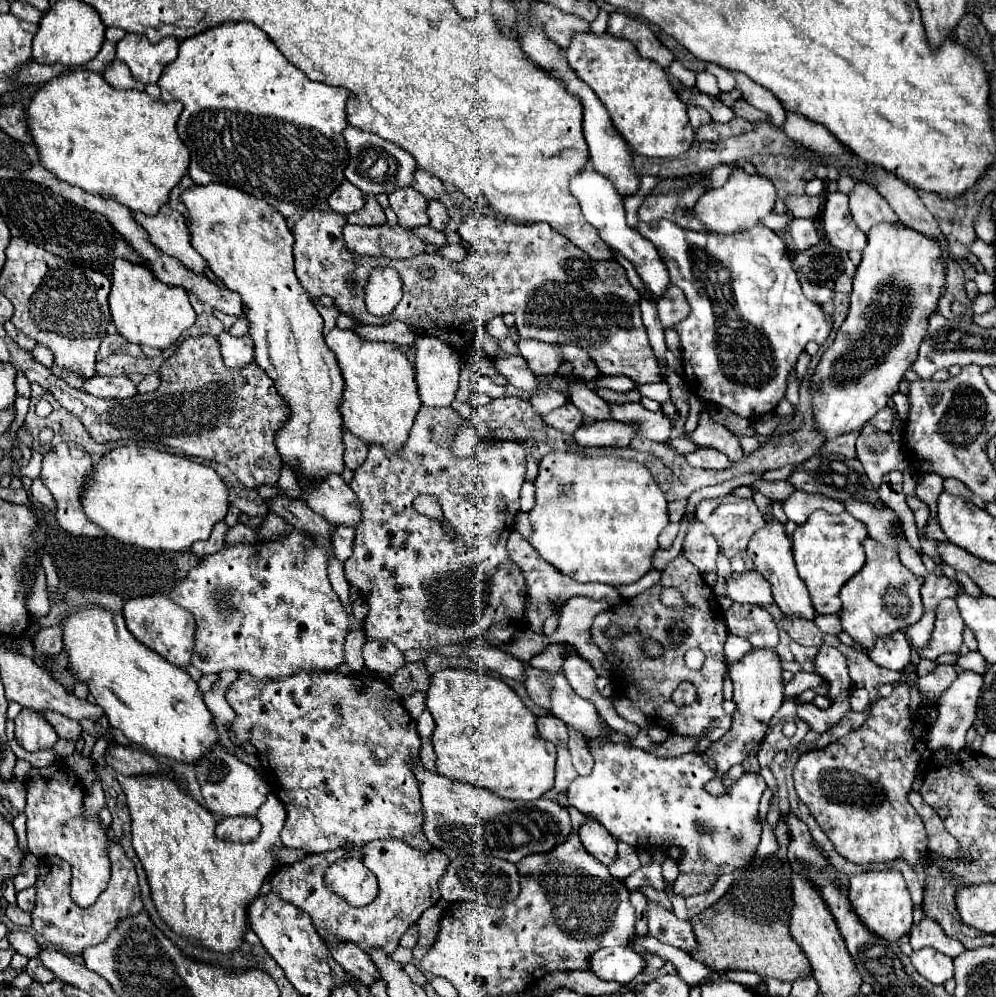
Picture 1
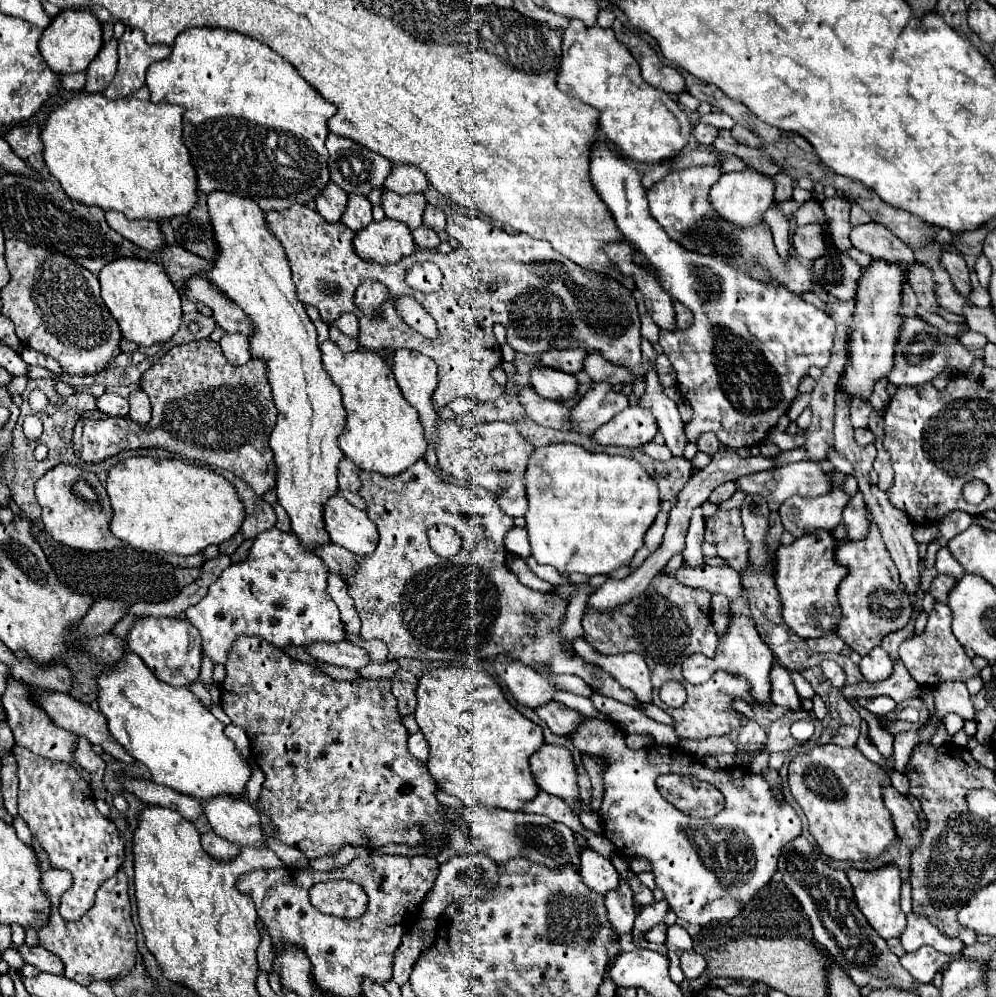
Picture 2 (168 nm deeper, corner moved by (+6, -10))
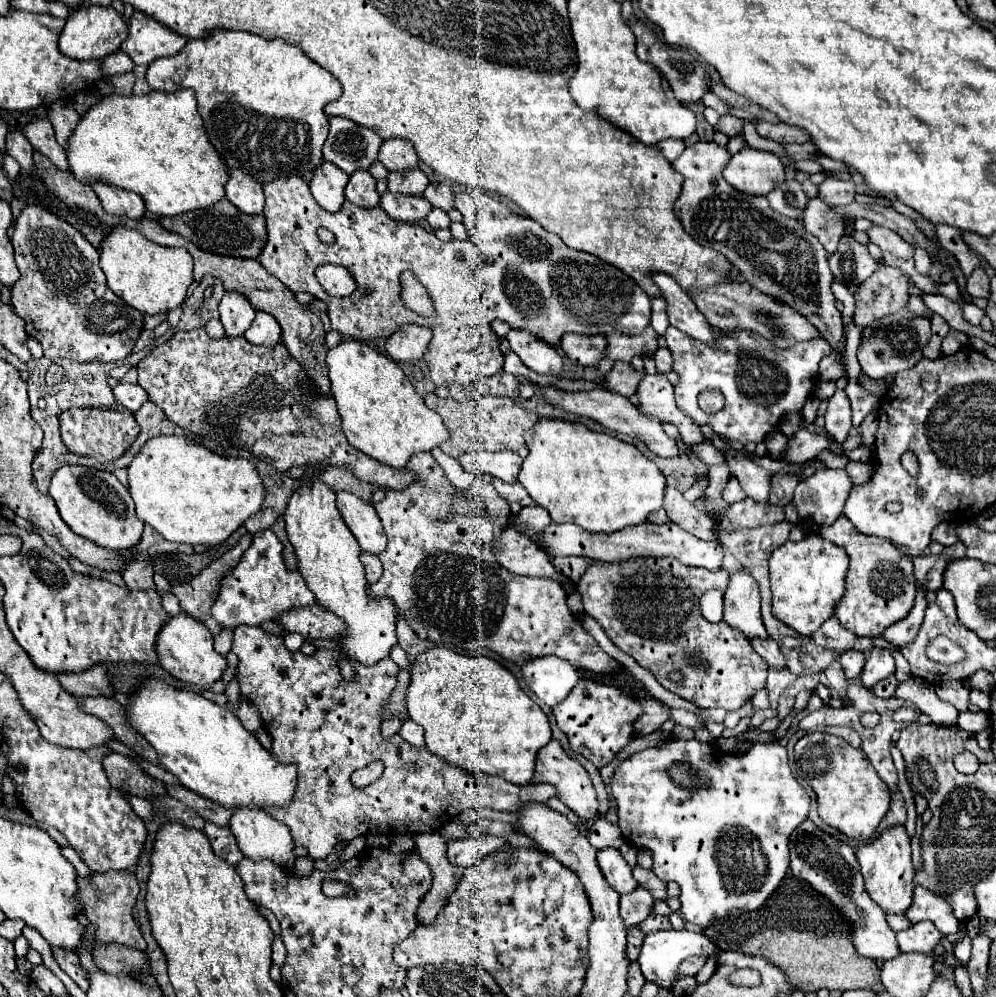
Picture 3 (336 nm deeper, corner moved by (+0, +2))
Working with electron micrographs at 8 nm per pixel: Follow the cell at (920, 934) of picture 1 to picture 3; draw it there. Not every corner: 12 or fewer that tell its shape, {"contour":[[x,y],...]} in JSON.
{"contour":[[922,885],[906,911],[910,923],[930,919],[942,935],[960,931],[950,903]]}

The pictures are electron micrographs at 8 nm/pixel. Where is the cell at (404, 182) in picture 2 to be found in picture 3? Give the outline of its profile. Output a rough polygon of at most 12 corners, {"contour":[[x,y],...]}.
{"contour":[[386,139],[378,161],[388,171],[418,167],[406,139]]}

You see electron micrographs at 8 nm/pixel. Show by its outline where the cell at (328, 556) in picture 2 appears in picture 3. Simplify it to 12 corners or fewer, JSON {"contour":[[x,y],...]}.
{"contour":[[360,553],[368,583],[382,577],[382,563],[376,555]]}

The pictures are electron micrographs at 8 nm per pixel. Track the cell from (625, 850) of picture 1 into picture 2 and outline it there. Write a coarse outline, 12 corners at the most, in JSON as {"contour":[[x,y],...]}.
{"contour":[[628,881],[606,893],[612,927],[624,935],[634,925],[634,901]]}

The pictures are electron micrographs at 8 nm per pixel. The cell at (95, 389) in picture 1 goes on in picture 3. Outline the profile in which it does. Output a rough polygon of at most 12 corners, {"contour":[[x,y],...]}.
{"contour":[[120,383],[114,389],[116,401],[132,413],[146,401],[140,385]]}

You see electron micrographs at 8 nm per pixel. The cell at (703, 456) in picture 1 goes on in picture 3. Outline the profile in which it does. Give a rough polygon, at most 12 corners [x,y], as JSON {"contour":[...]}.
{"contour":[[730,479],[724,489],[726,503],[746,499],[738,479]]}

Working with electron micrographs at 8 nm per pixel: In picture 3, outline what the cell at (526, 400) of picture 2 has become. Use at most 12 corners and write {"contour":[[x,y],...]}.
{"contour":[[542,387],[546,399],[606,429],[636,437],[658,457],[680,453],[660,421],[626,397],[594,389],[566,393]]}

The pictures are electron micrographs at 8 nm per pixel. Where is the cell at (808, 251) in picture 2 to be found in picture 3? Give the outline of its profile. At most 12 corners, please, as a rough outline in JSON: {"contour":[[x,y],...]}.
{"contour":[[808,201],[804,227],[830,255],[846,233],[844,217]]}

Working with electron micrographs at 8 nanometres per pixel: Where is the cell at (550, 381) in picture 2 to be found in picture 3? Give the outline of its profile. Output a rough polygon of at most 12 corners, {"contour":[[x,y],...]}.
{"contour":[[526,329],[506,333],[510,349],[532,371],[558,375],[562,357]]}

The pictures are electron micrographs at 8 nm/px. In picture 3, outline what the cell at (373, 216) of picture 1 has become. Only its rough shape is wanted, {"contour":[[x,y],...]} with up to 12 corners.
{"contour":[[364,169],[350,175],[344,193],[358,207],[380,203],[376,179]]}

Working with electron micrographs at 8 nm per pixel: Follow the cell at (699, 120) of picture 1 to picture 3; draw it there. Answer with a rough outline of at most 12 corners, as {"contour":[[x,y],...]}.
{"contour":[[732,115],[720,117],[714,129],[732,139],[742,135],[742,121]]}

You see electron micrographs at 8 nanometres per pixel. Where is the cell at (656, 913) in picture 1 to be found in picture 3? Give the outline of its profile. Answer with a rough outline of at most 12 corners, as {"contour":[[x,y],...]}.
{"contour":[[692,957],[680,963],[678,979],[696,975],[704,967],[704,957]]}

